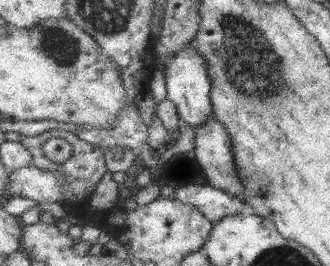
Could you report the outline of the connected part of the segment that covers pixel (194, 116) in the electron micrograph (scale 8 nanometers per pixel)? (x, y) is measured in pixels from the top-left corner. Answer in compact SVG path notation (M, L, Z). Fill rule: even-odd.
M196 40L186 45L176 57L170 59L165 70L165 81L167 83L167 97L175 102L179 115L186 124L194 131L203 127L214 113L212 104L211 78L208 72L207 60L196 50Z

